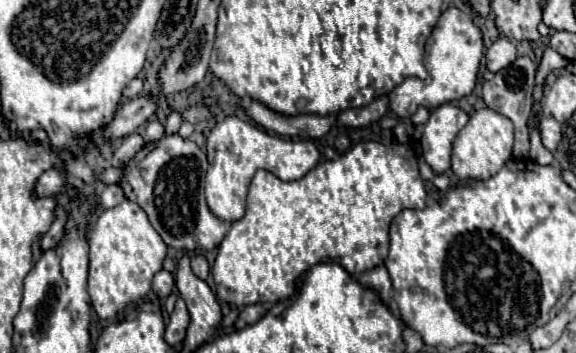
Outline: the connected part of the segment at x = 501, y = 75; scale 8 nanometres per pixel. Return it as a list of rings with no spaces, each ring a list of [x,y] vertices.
[[[517,57],[511,65],[503,67],[495,73],[491,81],[483,83],[483,101],[489,109],[509,117],[515,125],[515,145],[513,155],[525,159],[529,155],[529,131],[527,131],[527,115],[533,103],[533,89],[535,89],[535,63],[529,57]]]

